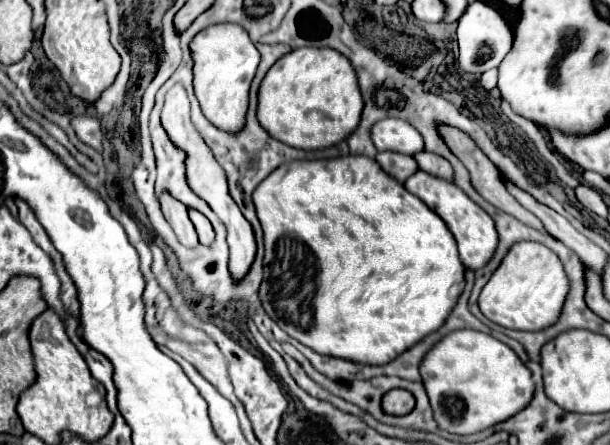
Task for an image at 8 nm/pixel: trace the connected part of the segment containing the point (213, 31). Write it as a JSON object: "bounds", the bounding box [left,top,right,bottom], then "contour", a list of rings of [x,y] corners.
{"bounds":[191,25,259,133],"contour":[[[211,25],[203,29],[193,41],[191,41],[191,53],[193,53],[193,85],[195,85],[195,97],[199,99],[201,111],[205,117],[215,125],[217,129],[225,133],[241,133],[247,121],[247,109],[249,109],[249,89],[251,81],[259,67],[259,51],[251,43],[245,29],[239,25]]]}

